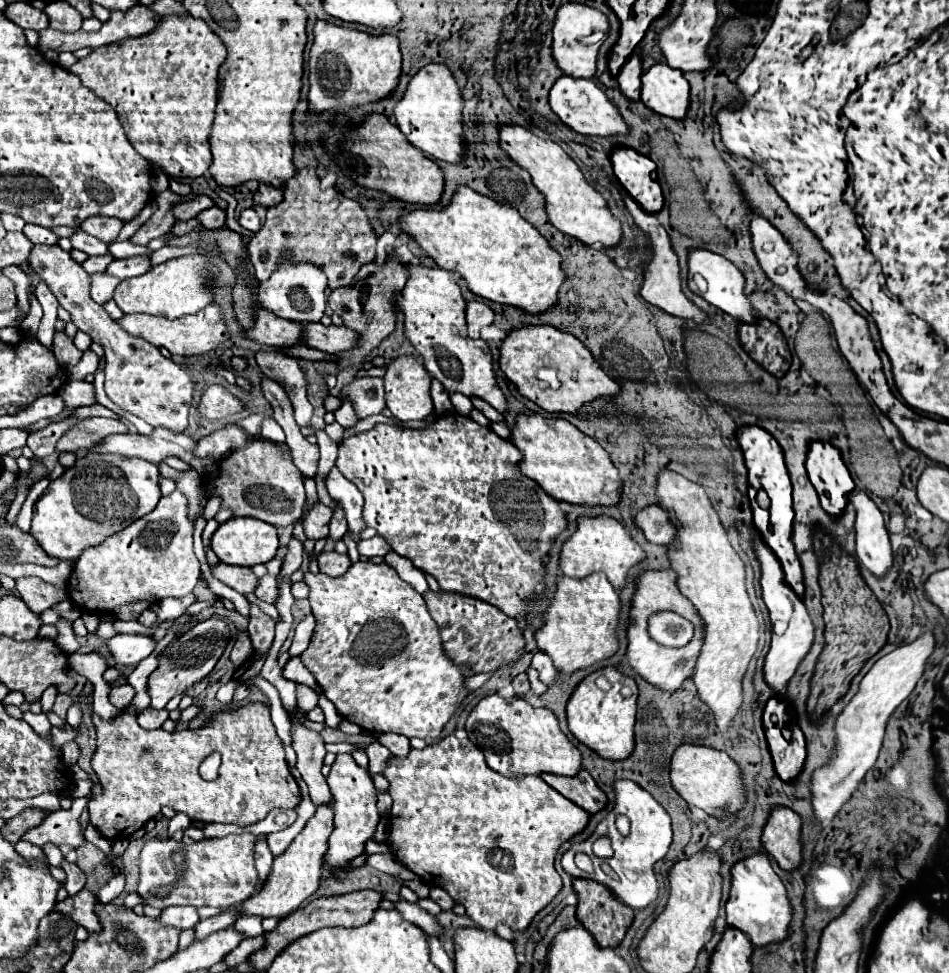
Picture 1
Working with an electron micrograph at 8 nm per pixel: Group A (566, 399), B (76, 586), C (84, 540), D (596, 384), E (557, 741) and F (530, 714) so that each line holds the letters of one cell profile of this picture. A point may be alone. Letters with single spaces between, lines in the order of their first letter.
A D
B
C
E F

